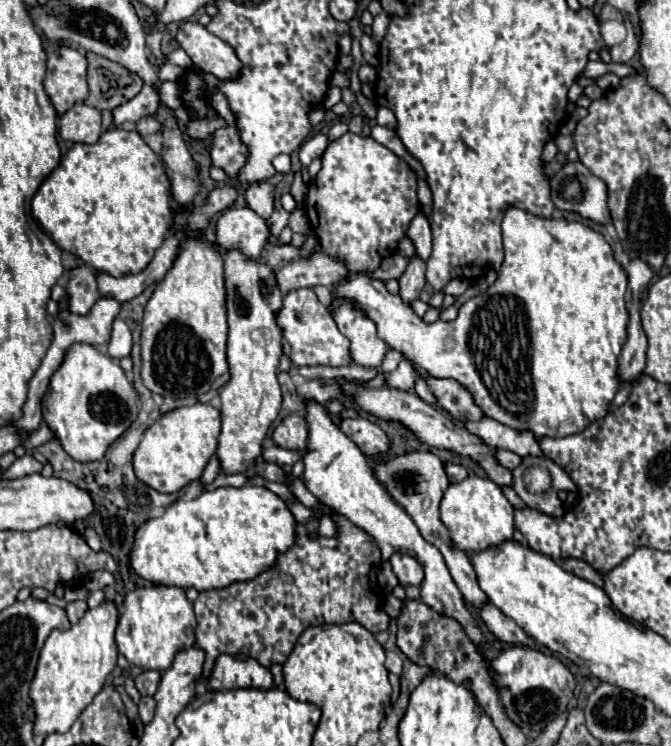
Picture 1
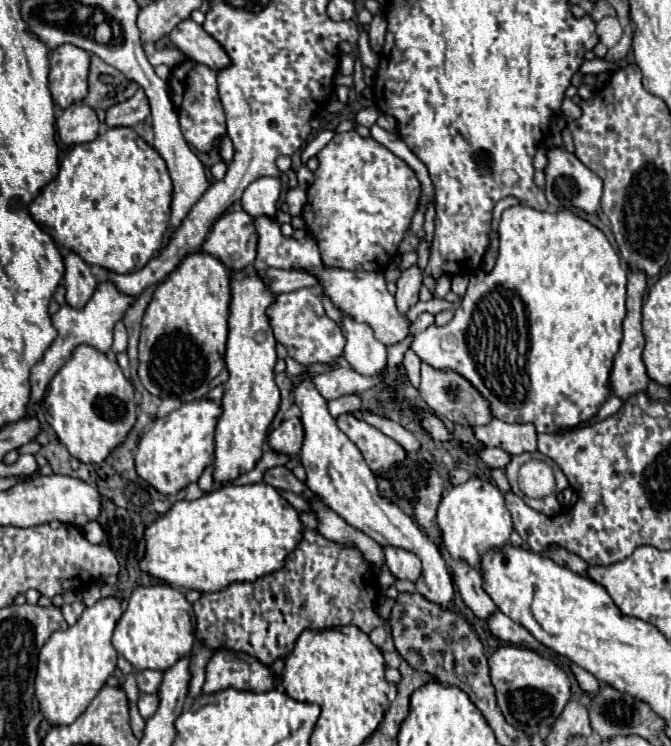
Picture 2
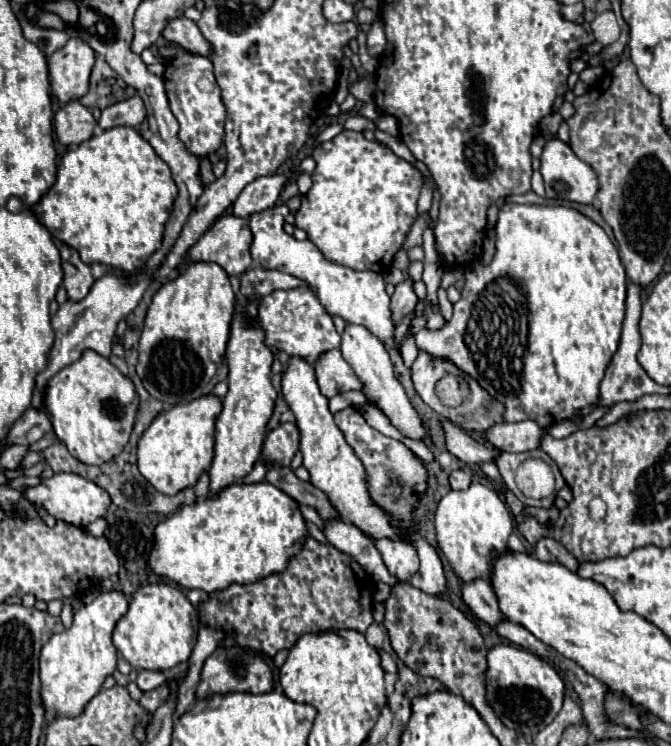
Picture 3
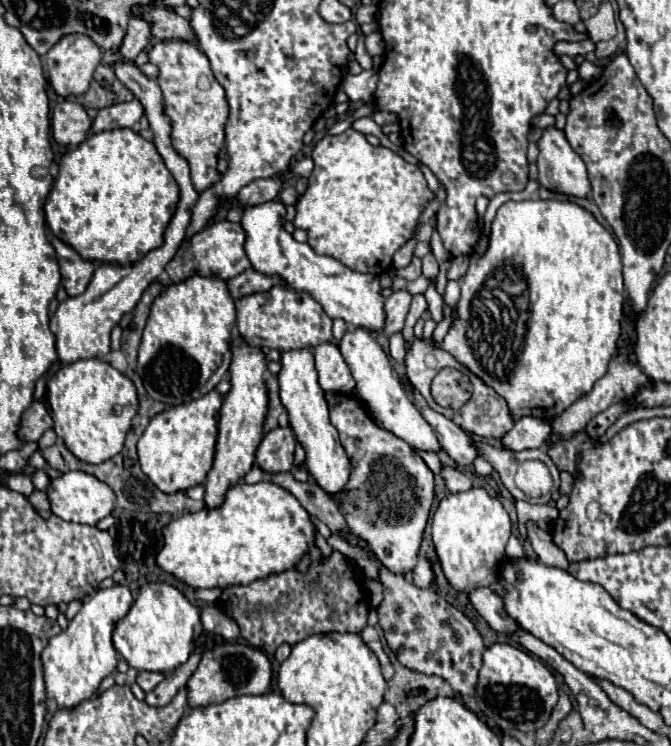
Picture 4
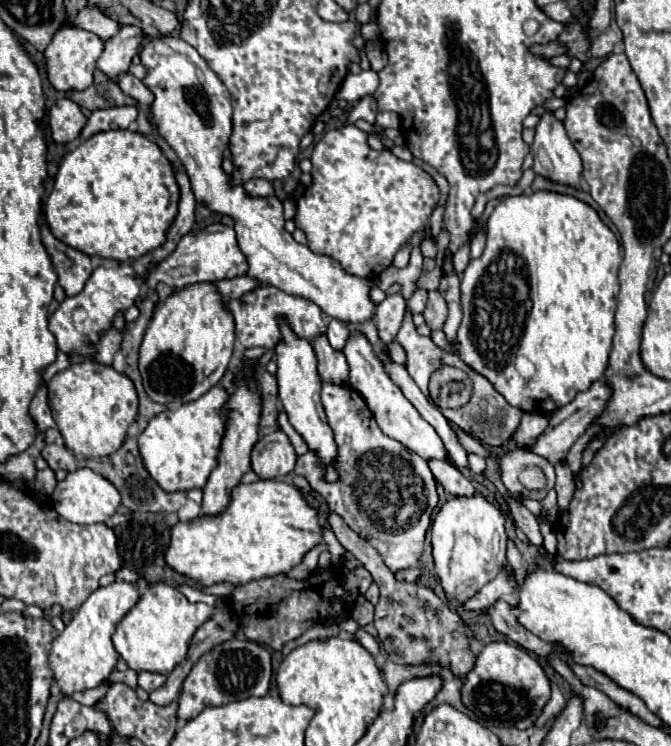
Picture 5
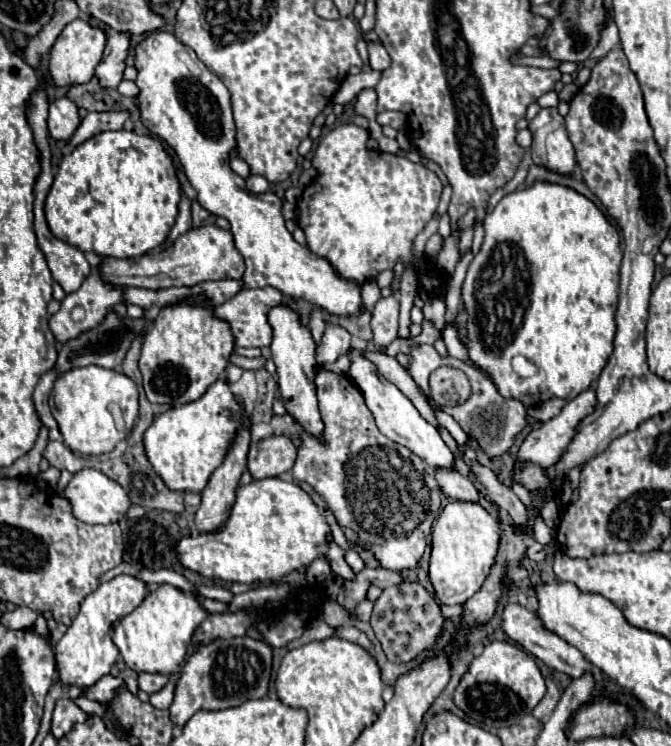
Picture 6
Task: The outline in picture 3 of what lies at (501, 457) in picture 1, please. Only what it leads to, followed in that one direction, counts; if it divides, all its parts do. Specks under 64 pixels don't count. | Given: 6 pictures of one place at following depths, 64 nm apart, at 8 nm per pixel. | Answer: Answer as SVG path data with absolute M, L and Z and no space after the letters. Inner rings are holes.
M448 420L442 422L442 430L444 430L448 452L466 464L494 460L498 454L496 448L488 448L488 446L476 442L470 434L466 434L462 428L458 428L456 424L452 424Z

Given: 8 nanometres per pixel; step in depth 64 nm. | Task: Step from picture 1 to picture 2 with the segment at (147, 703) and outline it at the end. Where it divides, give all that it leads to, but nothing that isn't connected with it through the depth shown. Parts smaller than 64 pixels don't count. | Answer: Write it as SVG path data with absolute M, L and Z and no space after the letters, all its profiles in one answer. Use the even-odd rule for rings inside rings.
M142 694L142 696L140 696L140 700L138 700L138 710L140 710L140 714L142 714L144 720L148 720L148 718L156 712L158 702L160 702L160 700L156 698L156 694Z

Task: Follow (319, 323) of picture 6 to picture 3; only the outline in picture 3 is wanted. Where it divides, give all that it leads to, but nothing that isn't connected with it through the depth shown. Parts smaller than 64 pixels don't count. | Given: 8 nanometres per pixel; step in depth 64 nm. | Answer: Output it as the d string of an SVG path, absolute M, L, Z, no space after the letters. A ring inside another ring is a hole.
M328 350L328 354L322 354L316 360L316 378L318 378L318 386L320 392L326 398L332 398L340 392L348 392L348 390L360 390L362 384L358 382L354 370L350 368L350 364L342 358L340 350Z

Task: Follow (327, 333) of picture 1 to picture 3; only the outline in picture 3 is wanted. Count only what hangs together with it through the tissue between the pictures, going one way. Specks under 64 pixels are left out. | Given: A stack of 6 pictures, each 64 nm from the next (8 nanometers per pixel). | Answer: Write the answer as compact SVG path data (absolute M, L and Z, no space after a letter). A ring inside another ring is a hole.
M306 286L292 290L274 290L272 294L258 298L258 314L250 324L264 330L266 346L278 348L288 356L306 358L310 364L314 364L316 358L326 350L340 346L340 336L332 324L332 318L326 314L316 294Z

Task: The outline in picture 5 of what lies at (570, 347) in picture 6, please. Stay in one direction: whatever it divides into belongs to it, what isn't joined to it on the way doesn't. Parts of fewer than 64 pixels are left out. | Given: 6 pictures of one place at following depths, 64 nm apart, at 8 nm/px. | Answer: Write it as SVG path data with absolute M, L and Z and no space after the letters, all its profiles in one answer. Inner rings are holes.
M536 190L532 194L522 194L522 196L508 196L504 198L492 212L492 216L486 222L486 248L482 252L480 258L470 260L468 268L464 270L462 276L462 324L458 330L458 344L454 346L454 350L458 352L458 356L470 366L474 368L478 374L486 376L492 386L516 408L524 410L524 412L534 412L534 414L550 414L556 408L566 406L568 402L574 400L574 396L582 390L588 390L590 384L598 378L604 376L604 370L608 366L608 356L612 350L612 338L614 338L614 312L616 312L616 304L618 304L618 290L620 290L620 282L618 282L618 266L622 262L622 254L620 254L620 244L614 236L614 232L600 220L598 212L588 206L586 202L568 196L568 194L558 194L558 192L546 192L546 190ZM516 356L526 356L530 362L534 362L536 366L536 374L530 380L524 380L516 370L514 370L514 358Z

